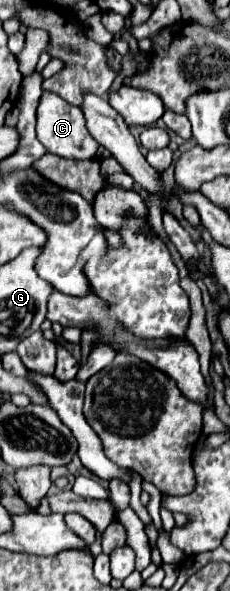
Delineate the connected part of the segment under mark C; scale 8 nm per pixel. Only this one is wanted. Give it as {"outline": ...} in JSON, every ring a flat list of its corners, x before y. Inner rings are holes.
{"outline":[[43,92,39,108,37,108,37,138,41,144,51,152,61,158,71,158,71,160,89,160,97,154,97,140,89,134,85,126,85,116,77,106,71,106,63,98,59,98,53,92]]}

